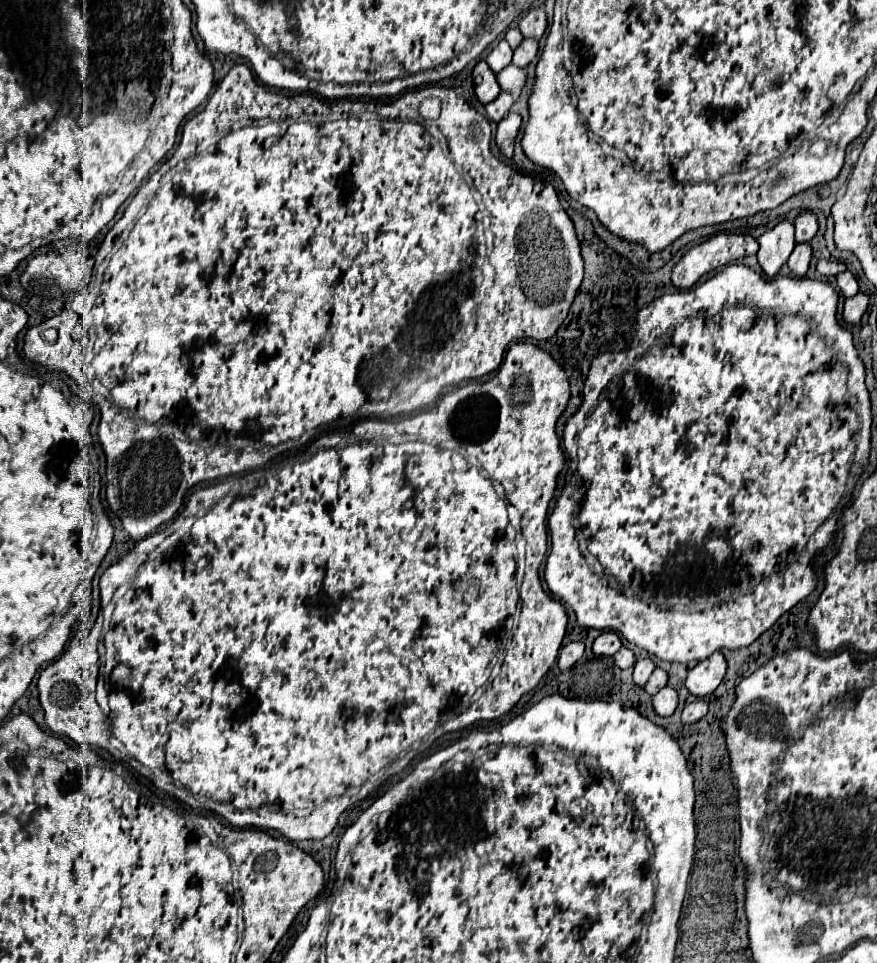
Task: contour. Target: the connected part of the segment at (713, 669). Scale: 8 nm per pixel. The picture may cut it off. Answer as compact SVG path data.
M721 651L713 653L711 657L699 661L687 675L687 689L697 695L697 697L705 697L705 695L711 695L719 683L723 681L725 677L725 671L727 671L727 661L725 657L721 655Z

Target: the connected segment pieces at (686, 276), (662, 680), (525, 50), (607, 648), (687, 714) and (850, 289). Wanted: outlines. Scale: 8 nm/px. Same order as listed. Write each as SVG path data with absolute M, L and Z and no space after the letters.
M721 233L695 245L683 259L675 265L671 281L679 289L691 289L701 277L711 271L725 267L741 257L747 257L759 249L759 243L751 235Z
M657 667L657 669L651 673L651 677L649 677L647 685L645 685L645 691L647 691L649 695L655 695L655 693L661 691L665 685L667 685L667 673Z
M523 39L523 43L513 53L513 65L525 69L537 57L537 51L539 51L539 47L537 47L535 39Z
M605 631L601 633L595 643L593 643L593 653L595 655L603 655L603 657L613 657L617 651L621 649L621 639L617 633L613 631Z
M697 699L693 703L689 703L685 709L683 709L683 723L695 723L699 719L703 719L709 711L709 703L705 699Z
M843 271L841 275L837 275L837 285L839 285L841 293L843 293L847 299L849 299L849 297L853 297L853 295L857 295L857 291L859 291L857 279L853 277L853 273L851 273L851 271Z

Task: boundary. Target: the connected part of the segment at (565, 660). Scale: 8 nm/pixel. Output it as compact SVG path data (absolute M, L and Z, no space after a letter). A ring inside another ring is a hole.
M575 641L575 643L567 643L563 649L561 649L561 655L559 655L559 669L571 669L585 653L585 643L581 641Z

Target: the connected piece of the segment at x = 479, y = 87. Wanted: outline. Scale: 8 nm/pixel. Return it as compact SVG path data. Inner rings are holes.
M483 59L473 69L473 81L475 81L475 95L483 105L497 99L497 95L501 93L495 73L489 69L487 61L483 61Z

